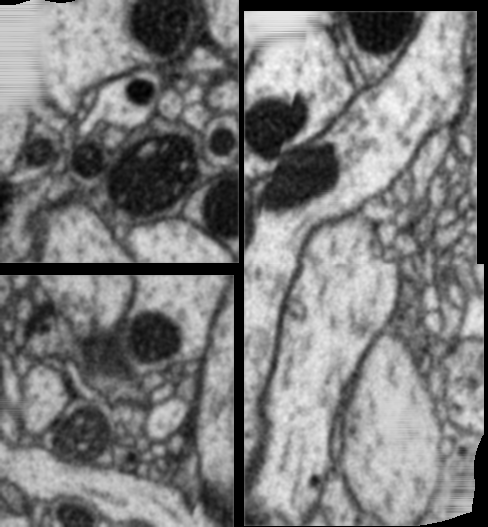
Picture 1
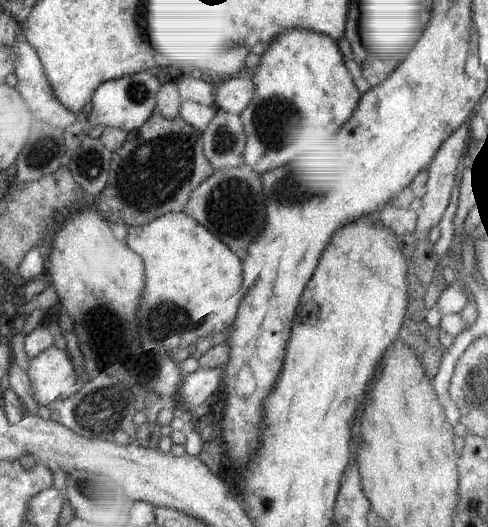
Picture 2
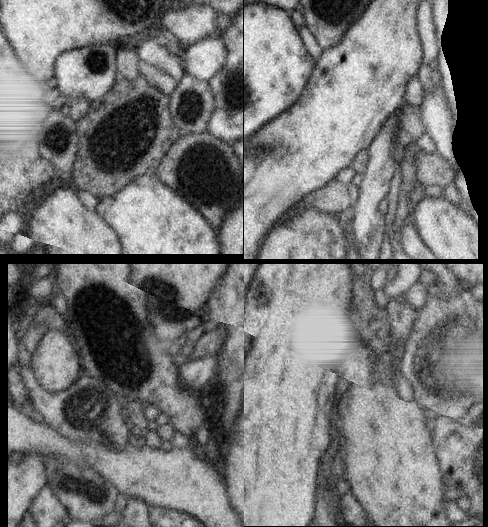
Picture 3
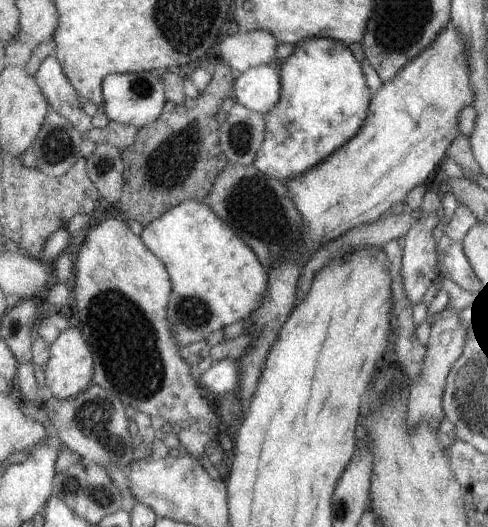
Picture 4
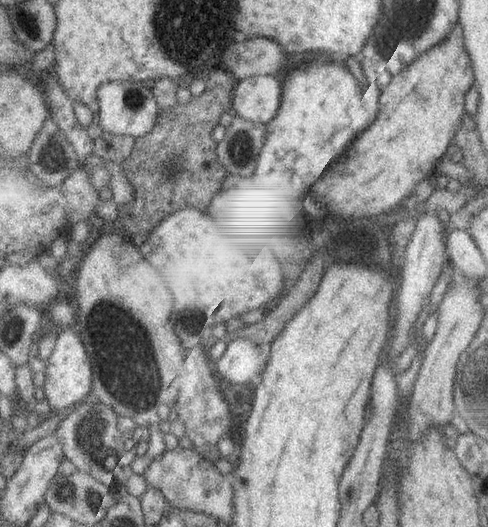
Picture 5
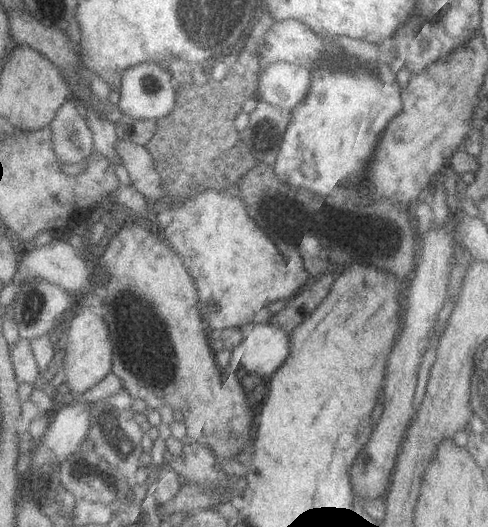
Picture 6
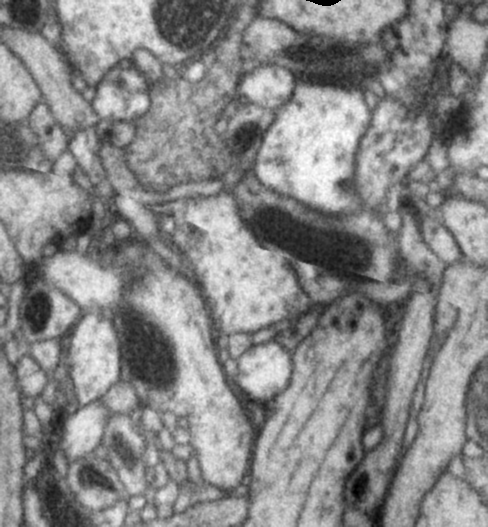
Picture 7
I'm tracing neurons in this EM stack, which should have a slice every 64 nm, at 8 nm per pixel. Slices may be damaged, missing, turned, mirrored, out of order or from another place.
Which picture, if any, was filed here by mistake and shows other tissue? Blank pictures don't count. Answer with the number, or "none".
none

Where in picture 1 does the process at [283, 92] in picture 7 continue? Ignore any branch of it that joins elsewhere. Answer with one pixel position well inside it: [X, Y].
[227, 96]

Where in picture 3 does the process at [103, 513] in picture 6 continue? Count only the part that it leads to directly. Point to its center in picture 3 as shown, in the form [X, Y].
[45, 509]

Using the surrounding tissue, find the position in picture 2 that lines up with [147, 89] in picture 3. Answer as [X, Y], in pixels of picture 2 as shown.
[185, 123]

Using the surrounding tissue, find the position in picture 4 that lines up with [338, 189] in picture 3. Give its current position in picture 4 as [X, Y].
[389, 220]

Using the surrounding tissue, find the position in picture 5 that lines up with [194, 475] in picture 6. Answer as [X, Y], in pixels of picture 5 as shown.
[182, 486]

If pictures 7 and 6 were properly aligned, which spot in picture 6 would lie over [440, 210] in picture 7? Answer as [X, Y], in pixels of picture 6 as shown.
[473, 198]

